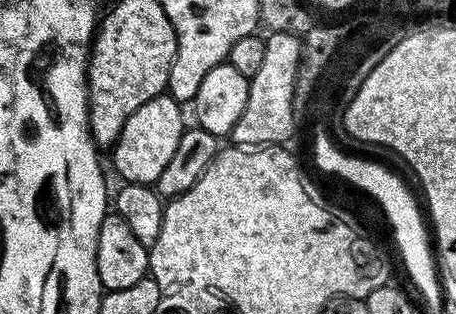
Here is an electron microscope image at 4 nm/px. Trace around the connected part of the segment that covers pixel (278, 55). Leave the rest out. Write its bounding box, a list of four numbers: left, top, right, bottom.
[228,32,303,148]

